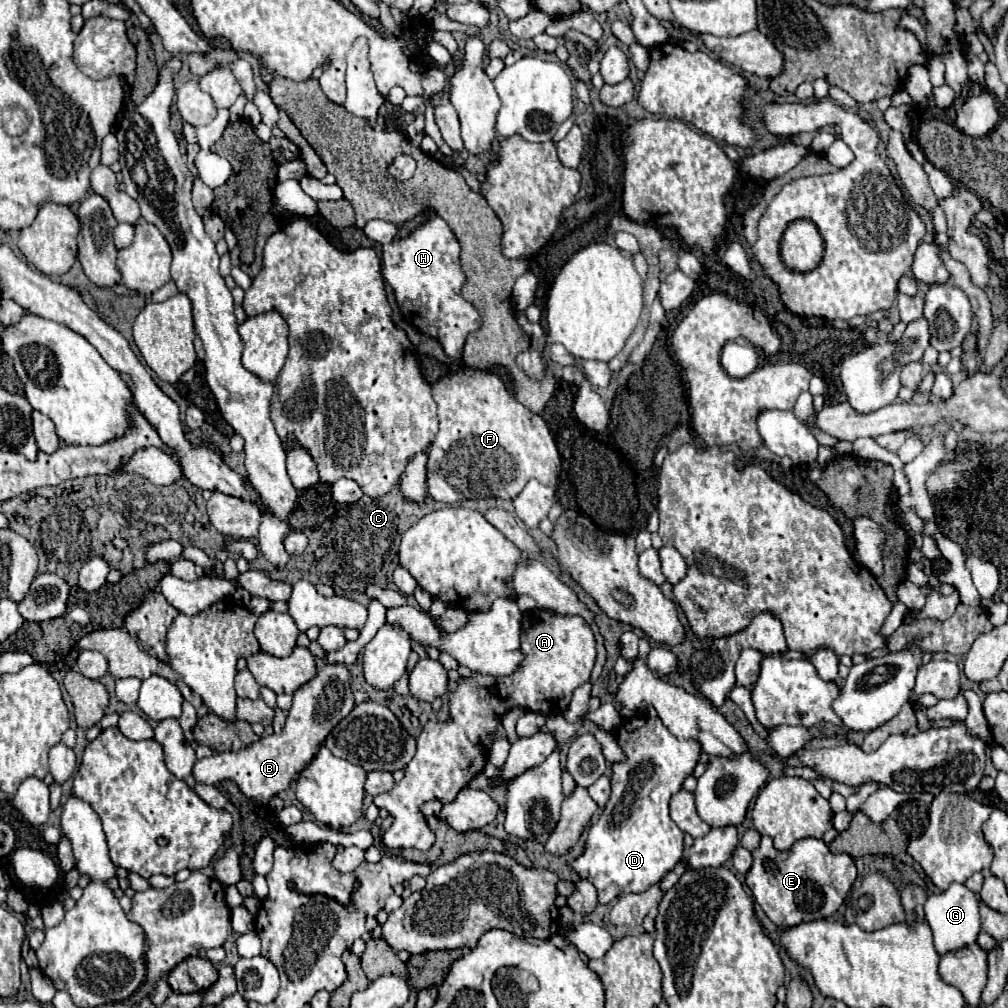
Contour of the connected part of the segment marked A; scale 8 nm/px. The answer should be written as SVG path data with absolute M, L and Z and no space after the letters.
M540 608L526 612L520 642L524 660L516 672L498 678L474 672L472 676L456 682L448 692L452 720L424 724L424 730L418 736L418 750L406 766L400 784L374 798L374 804L378 808L386 808L394 818L392 830L382 836L386 848L428 850L434 844L434 834L426 826L420 806L434 798L452 802L458 792L484 770L488 760L484 742L496 732L508 710L522 708L544 716L564 714L572 700L572 692L588 682L596 660L596 642L582 616L564 616Z

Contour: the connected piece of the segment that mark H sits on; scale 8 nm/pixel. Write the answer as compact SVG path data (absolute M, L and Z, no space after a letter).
M436 216L428 220L426 224L422 224L418 230L414 230L408 238L396 240L392 244L384 244L382 246L382 276L392 286L398 306L402 306L406 318L414 324L414 328L418 328L422 334L436 338L450 358L460 358L464 352L466 338L472 332L480 330L482 318L476 306L464 300L460 294L462 286L466 284L466 272L460 264L460 242L456 234L452 232L452 228L446 224L446 220Z

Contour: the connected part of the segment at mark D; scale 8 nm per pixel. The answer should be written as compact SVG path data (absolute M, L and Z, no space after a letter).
M628 720L618 728L616 740L626 754L626 760L612 764L612 796L598 822L592 824L588 832L584 854L572 864L582 880L590 880L596 886L600 904L612 902L622 892L648 890L682 860L684 832L672 822L668 814L668 804L670 798L682 790L684 780L692 774L700 756L700 744L696 740L678 740L668 728L660 724L660 720Z

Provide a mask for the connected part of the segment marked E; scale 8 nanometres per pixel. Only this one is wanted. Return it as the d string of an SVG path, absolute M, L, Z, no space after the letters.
M762 836L752 856L754 864L746 874L746 884L766 916L780 928L832 916L856 880L854 860L848 854L832 854L818 838L798 840L788 852L780 852L772 846L772 838Z

